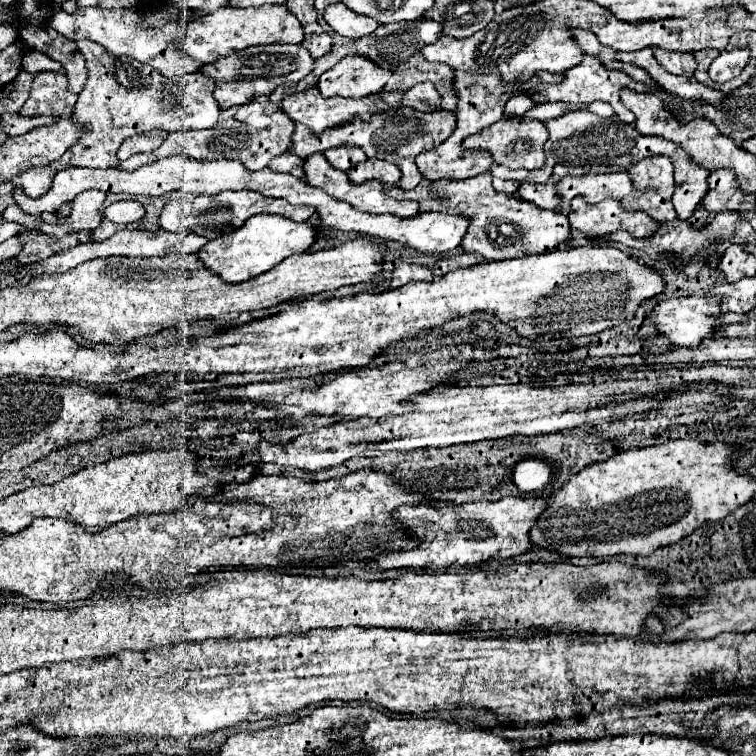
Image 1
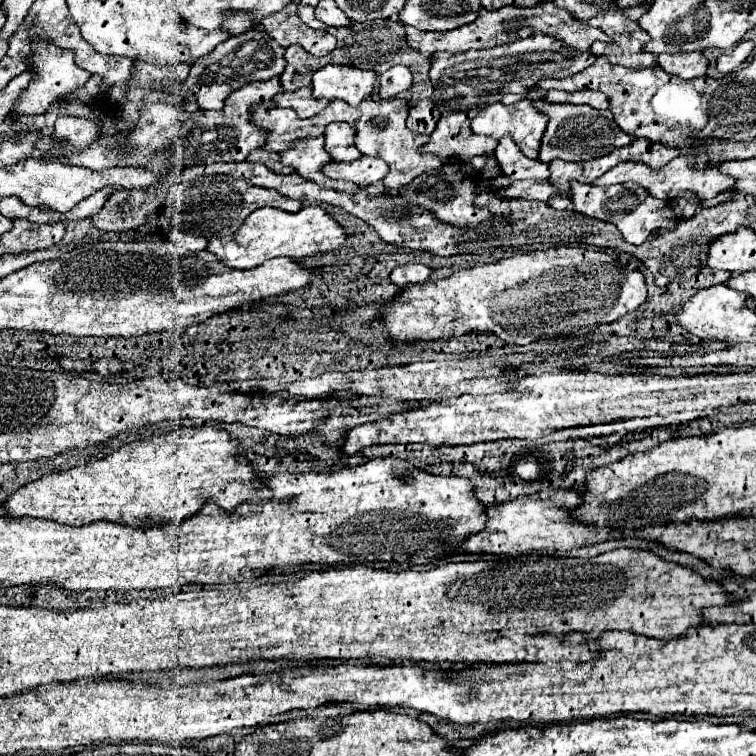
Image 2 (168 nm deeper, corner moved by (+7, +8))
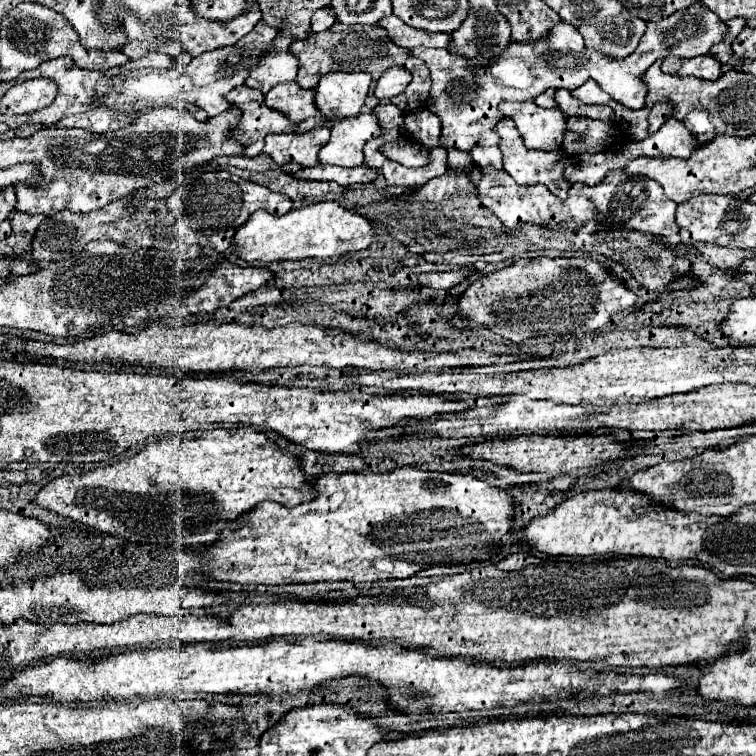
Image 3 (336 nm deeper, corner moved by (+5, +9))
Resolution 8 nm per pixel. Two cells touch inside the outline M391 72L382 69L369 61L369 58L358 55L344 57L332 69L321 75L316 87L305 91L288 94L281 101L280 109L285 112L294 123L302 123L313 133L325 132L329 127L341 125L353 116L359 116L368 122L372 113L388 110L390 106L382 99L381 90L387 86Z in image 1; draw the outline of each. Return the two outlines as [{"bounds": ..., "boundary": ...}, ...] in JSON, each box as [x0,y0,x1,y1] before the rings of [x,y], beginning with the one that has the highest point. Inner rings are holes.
[{"bounds":[317,55,391,99],"boundary":[[[358,55],[344,57],[332,69],[321,75],[317,90],[323,97],[360,99],[380,94],[387,86],[391,72]]]},{"bounds":[280,87,390,133],"boundary":[[[311,87],[305,91],[288,94],[288,96],[281,101],[280,109],[285,112],[294,123],[302,123],[311,129],[313,133],[325,132],[329,127],[341,125],[353,116],[359,116],[363,121],[368,122],[372,117],[372,113],[379,110],[388,110],[390,106],[382,99],[382,94],[369,95],[360,99],[345,98],[345,97],[331,97],[326,98],[321,95],[316,87]]]}]

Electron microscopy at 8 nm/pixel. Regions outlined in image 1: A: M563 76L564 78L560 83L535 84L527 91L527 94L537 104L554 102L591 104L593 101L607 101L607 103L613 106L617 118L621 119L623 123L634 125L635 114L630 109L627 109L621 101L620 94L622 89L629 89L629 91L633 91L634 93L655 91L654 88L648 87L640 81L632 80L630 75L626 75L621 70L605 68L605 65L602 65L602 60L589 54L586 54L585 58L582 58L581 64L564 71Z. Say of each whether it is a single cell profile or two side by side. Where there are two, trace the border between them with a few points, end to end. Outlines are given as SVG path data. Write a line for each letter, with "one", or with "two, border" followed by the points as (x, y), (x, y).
A: one

